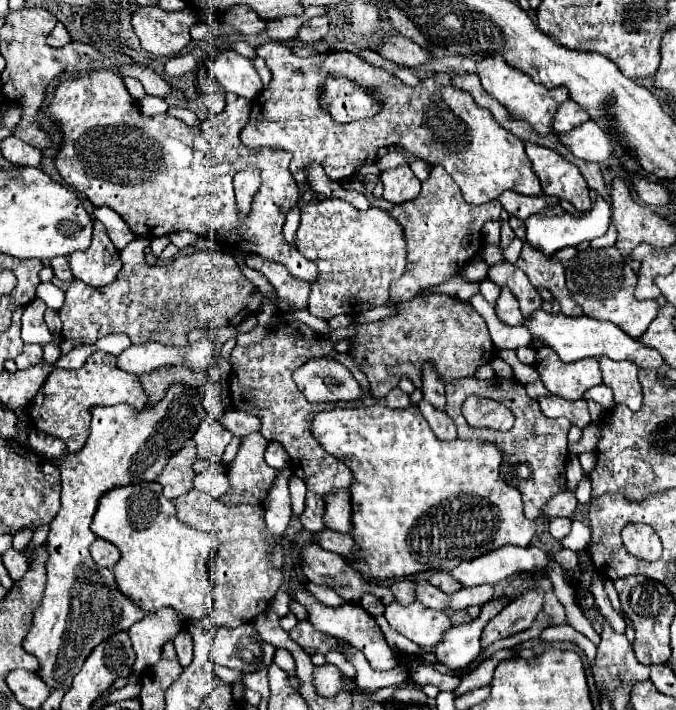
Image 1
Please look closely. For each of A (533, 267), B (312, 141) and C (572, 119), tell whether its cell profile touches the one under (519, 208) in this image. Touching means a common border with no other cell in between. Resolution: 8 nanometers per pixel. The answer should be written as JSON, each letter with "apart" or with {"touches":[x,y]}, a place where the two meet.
{"A":"apart","B":{"touches":[518,192]},"C":"apart"}

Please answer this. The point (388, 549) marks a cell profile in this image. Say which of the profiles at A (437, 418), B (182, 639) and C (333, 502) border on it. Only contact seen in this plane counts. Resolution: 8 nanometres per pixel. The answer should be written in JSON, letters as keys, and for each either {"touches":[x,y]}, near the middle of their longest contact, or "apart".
{"A":{"touches":[431,428]},"B":"apart","C":{"touches":[350,511]}}

